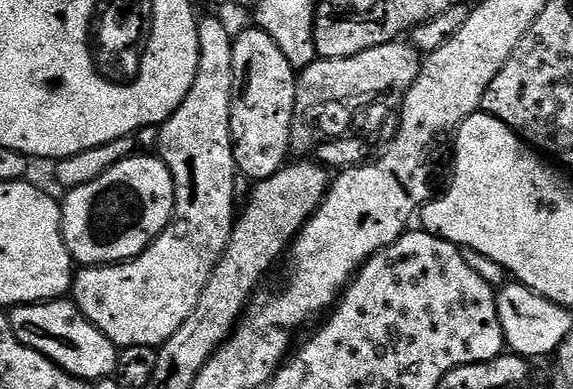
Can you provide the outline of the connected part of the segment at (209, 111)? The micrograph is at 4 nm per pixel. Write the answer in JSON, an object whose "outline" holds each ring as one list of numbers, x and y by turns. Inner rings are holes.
{"outline":[[208,16,198,23,198,42,200,43,200,61,190,94,174,110,165,124,158,128,158,156,170,170,174,178,176,208,172,211,172,223,141,256,134,260,125,260,118,264,84,266,75,273,70,289,71,299,78,310,94,327,102,330,106,338,117,349,130,346,150,346,159,349,190,318,210,274,228,249,232,237,232,225,238,215,238,197,235,192,235,178,238,175,234,150,232,149,232,131,230,114,234,99,234,36,216,16]]}

